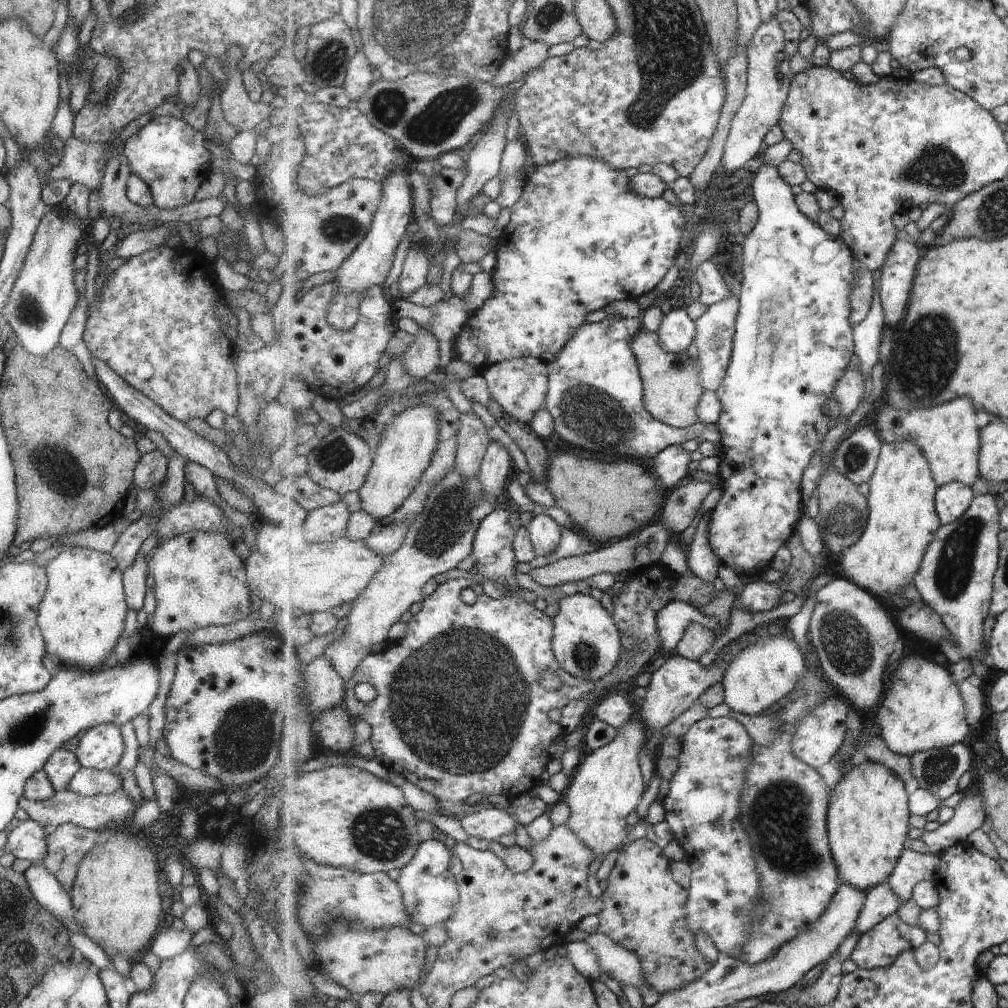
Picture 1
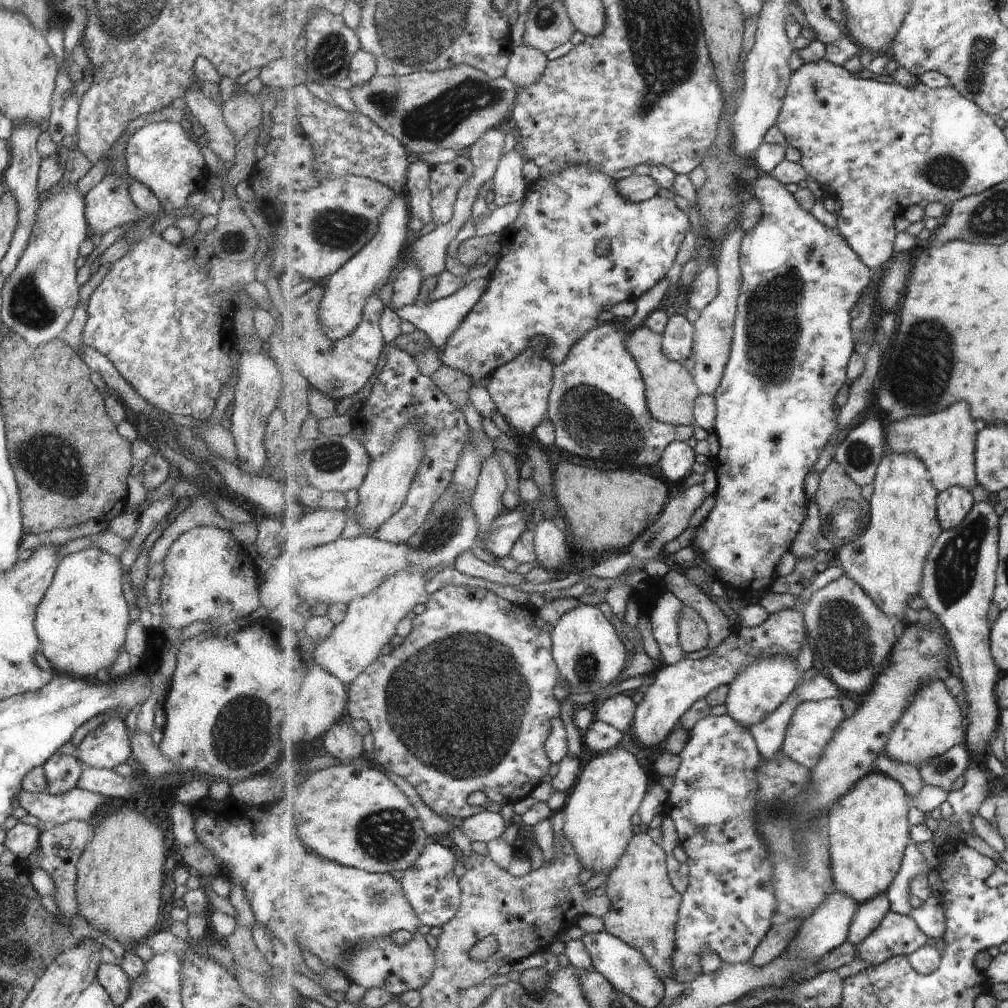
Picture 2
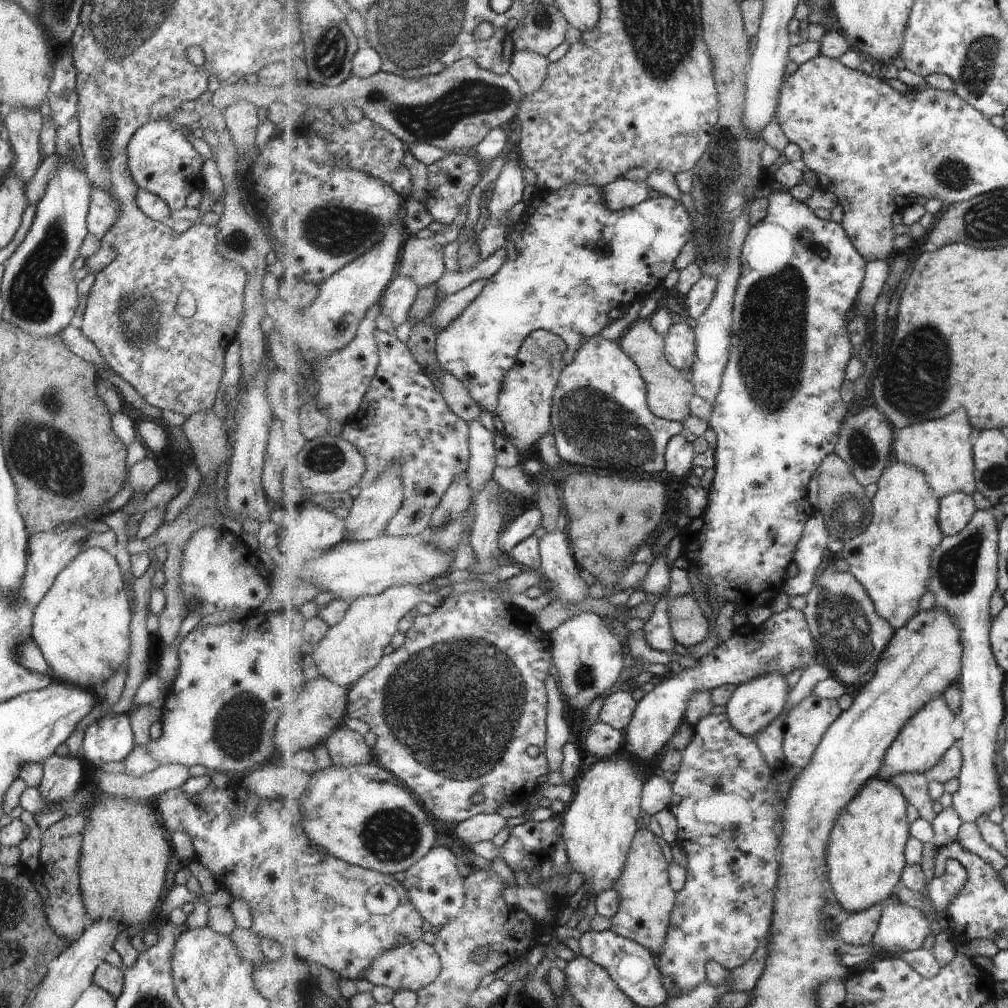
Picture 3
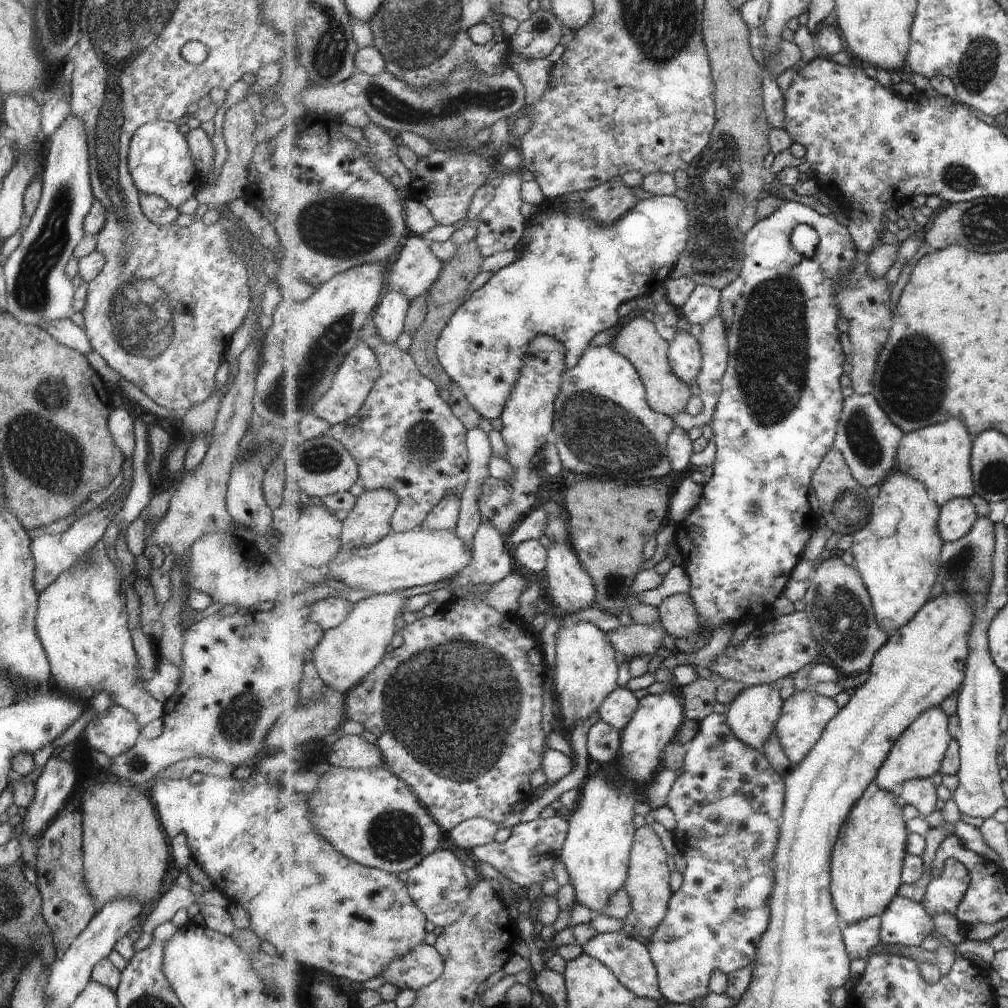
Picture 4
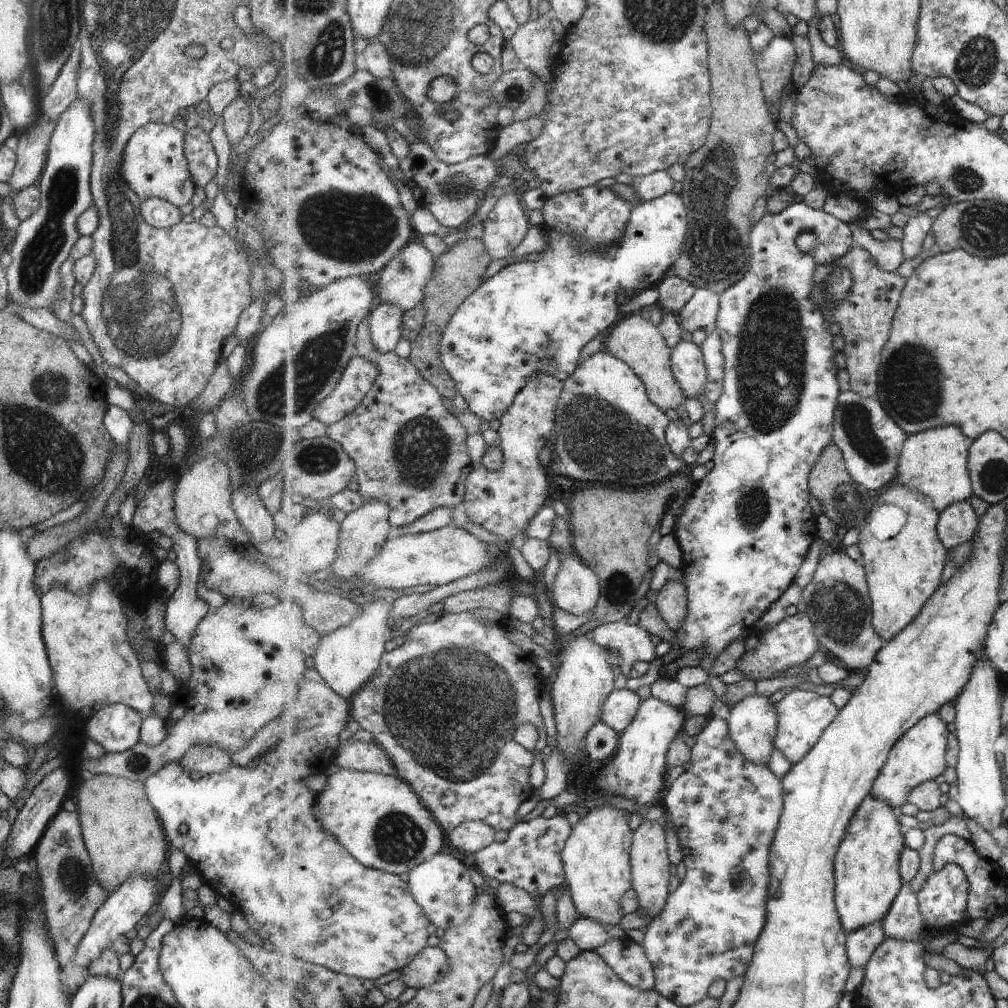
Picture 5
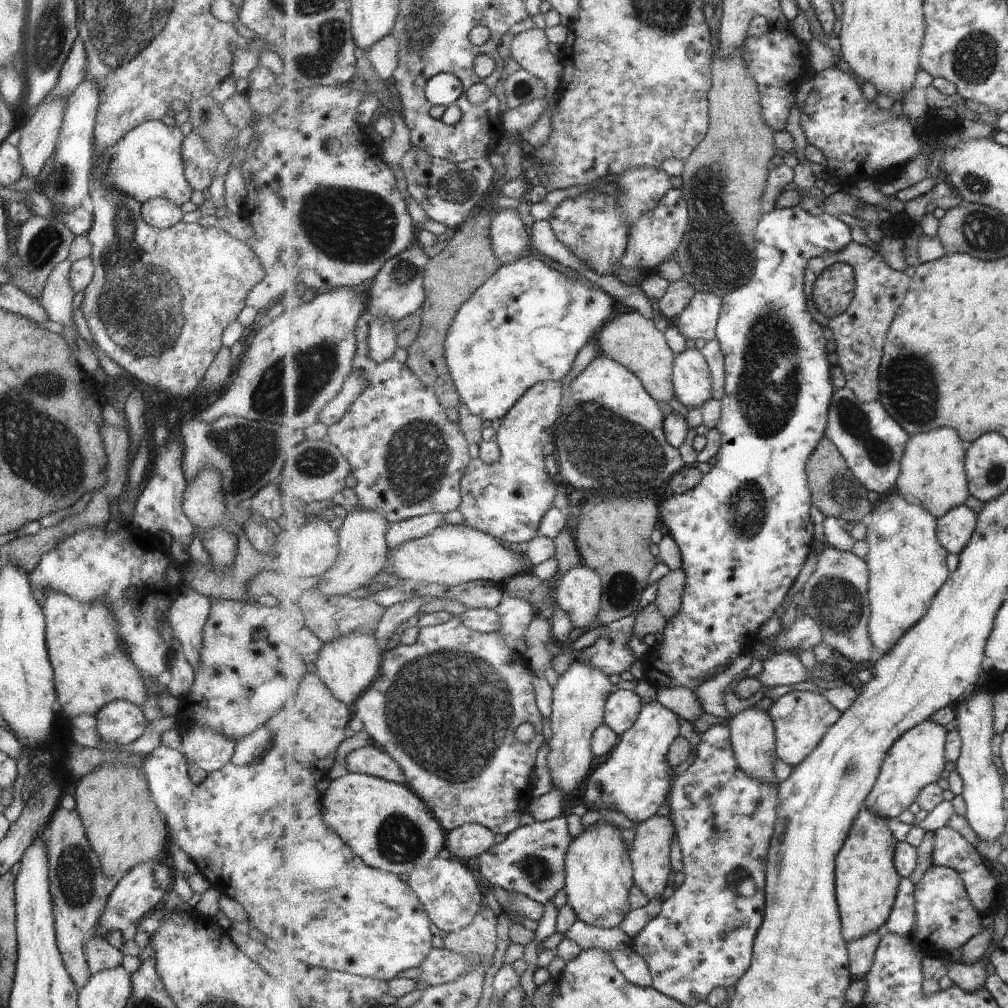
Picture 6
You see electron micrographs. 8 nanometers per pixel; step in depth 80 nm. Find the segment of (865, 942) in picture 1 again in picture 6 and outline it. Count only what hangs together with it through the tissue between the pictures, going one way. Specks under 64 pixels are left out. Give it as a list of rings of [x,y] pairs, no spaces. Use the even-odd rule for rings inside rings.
[[[910,878],[901,879],[894,910],[891,911],[887,924],[883,926],[882,933],[910,936],[916,921],[915,889],[916,884]]]

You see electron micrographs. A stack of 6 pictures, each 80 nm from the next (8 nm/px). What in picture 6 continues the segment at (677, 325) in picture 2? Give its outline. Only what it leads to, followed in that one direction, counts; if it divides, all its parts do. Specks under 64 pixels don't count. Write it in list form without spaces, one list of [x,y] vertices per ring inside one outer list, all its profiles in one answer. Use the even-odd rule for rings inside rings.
[[[687,349],[676,356],[674,379],[676,400],[689,410],[701,409],[714,398],[714,380],[701,350]]]

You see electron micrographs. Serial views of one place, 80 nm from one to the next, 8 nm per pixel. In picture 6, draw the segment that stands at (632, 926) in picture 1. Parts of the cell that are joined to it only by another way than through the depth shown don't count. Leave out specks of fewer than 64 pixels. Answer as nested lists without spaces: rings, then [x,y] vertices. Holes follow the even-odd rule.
[[[655,815],[636,828],[634,842],[630,848],[630,857],[634,864],[634,879],[639,888],[651,899],[656,899],[665,892],[671,878],[671,842],[677,835],[672,817]]]

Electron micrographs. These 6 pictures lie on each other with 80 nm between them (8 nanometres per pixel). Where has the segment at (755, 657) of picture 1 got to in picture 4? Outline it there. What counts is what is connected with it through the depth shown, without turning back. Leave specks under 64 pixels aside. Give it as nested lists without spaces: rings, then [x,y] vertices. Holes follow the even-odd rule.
[[[765,683],[764,685],[755,685],[745,689],[729,706],[728,721],[735,736],[738,736],[743,744],[763,752],[763,748],[774,734],[778,720],[782,715],[784,700],[775,689],[774,684]]]

